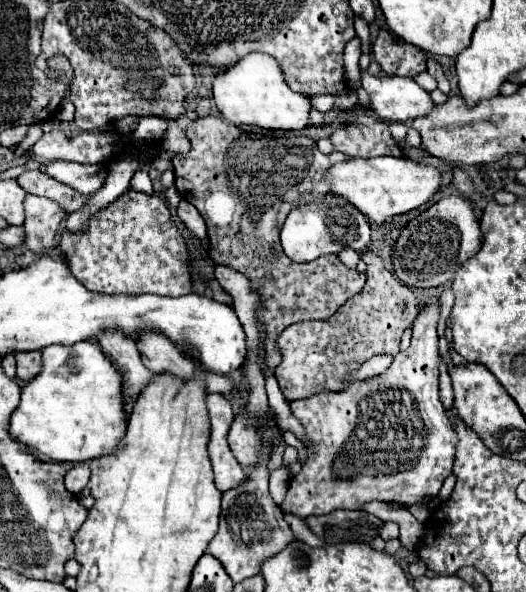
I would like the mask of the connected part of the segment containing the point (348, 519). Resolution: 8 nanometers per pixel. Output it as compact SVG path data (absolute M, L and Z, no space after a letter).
M336 510L326 516L306 518L310 530L326 544L364 542L370 544L382 530L382 520L364 510Z

